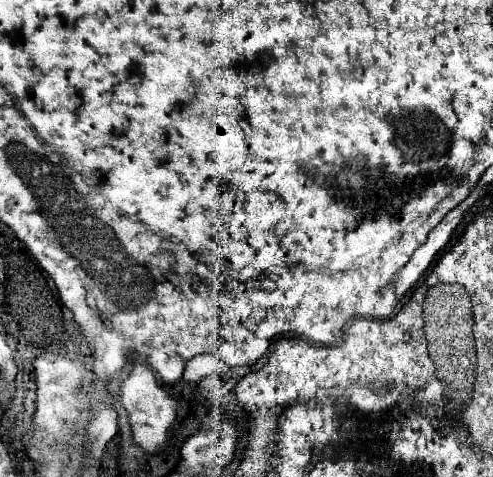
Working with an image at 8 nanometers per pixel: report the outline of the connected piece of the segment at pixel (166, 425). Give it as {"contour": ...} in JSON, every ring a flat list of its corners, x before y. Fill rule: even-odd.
{"contour":[[136,361,132,373,122,381,120,397,122,397,124,409,130,415,134,443,140,445,146,453,152,453,158,447,162,447,166,443,166,433,168,433,172,421,176,419,178,403,162,387,158,387,158,383,154,379,154,373,148,367,144,367,142,363]]}

